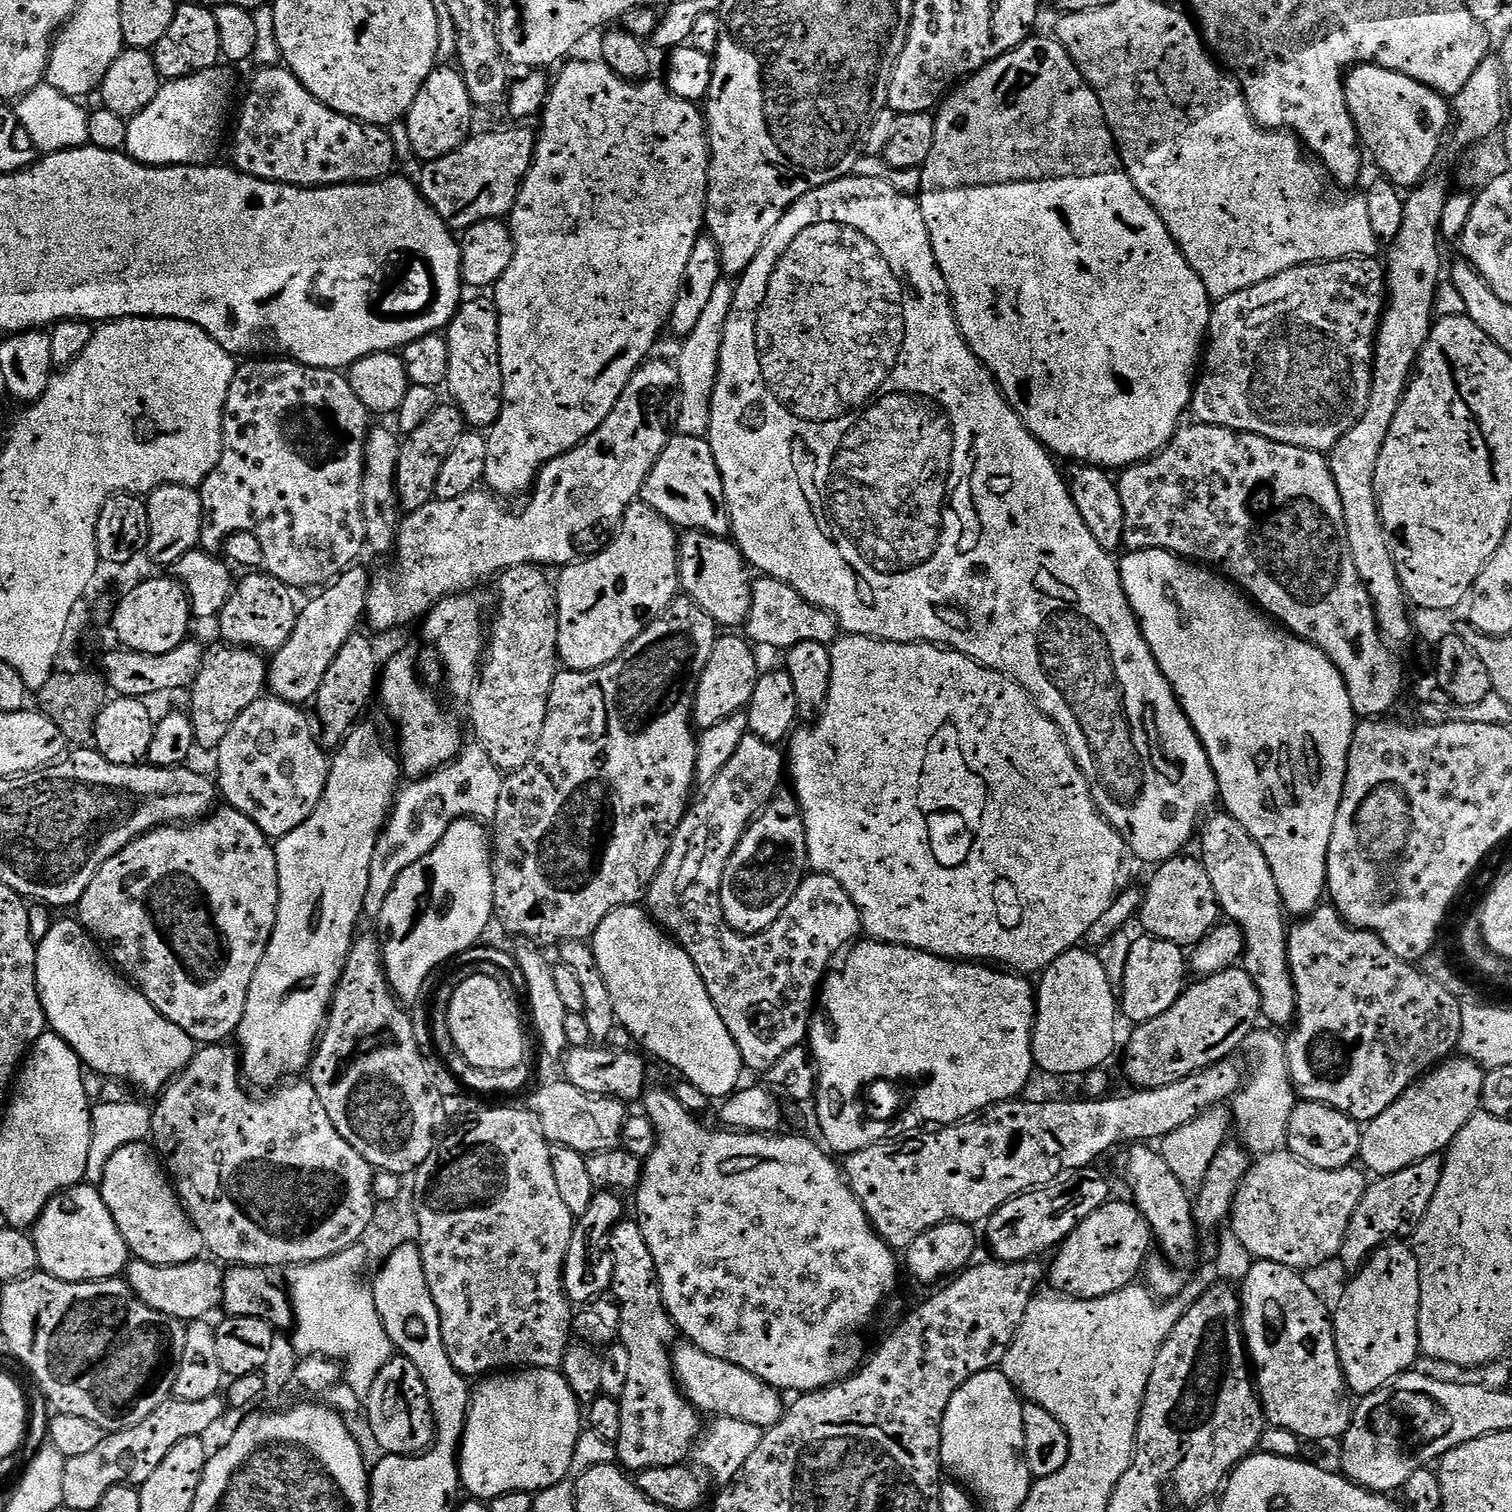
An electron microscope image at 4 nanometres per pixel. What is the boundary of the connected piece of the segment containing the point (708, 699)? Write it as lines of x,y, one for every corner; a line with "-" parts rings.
740,634
721,635
714,646
714,654
710,654
710,662
706,662
706,670
696,687
694,724
697,729
703,730
710,726
718,726
718,722
730,718
730,714
745,711
754,694
754,686
762,675
762,668
756,665
756,656
752,653
753,645
743,635
741,637
736,635

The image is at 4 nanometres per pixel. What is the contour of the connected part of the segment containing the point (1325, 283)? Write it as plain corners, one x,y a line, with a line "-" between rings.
1349,258
1347,260
1326,260
1319,264
1294,266
1266,282
1258,282
1238,294
1215,301
1212,317
1208,323
1206,351
1202,356
1202,371
1192,390
1190,412
1199,423
1213,424
1219,428
1229,428
1235,432
1249,432
1274,442
1298,446
1325,454
1360,421
1366,414
1366,406
1372,389
1372,355
1376,352
1376,331
1380,328
1380,318
1386,307
1386,268
1376,258

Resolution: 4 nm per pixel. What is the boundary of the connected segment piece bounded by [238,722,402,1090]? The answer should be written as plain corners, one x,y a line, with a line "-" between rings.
367,722
357,724
331,757
326,790
322,790
322,798
314,814
310,814
298,830
286,834
275,845
280,879
276,925
266,954
250,982
246,1010
238,1029
238,1052
242,1057
243,1075
249,1085
271,1089
285,1078
295,1077
292,1076
295,1072
303,1068
305,1071
313,1059
332,995
336,993
348,961
348,951
358,935
356,923
366,912
364,899
370,879
370,862
374,857
375,844
379,842
393,810
399,780
402,780
402,764
393,749
391,752
380,741
374,725

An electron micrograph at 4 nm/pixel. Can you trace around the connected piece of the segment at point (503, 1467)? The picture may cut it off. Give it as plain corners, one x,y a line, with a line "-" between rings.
530,1368
515,1374
492,1374
477,1384
480,1385
470,1392
464,1437
458,1449
463,1491
481,1502
491,1502
511,1492
539,1494
568,1479
582,1431
582,1404
567,1384
564,1373
555,1368

